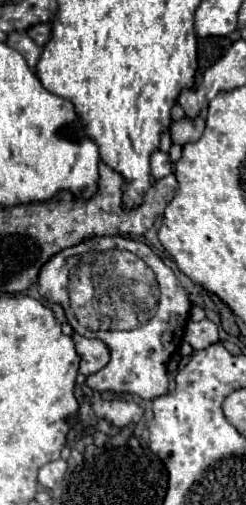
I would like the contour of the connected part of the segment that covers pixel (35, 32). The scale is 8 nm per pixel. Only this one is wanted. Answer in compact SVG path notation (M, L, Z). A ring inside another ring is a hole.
M41 23L41 25L31 27L31 29L27 31L27 35L29 35L39 47L43 47L43 45L51 39L51 27L49 27L47 23Z

